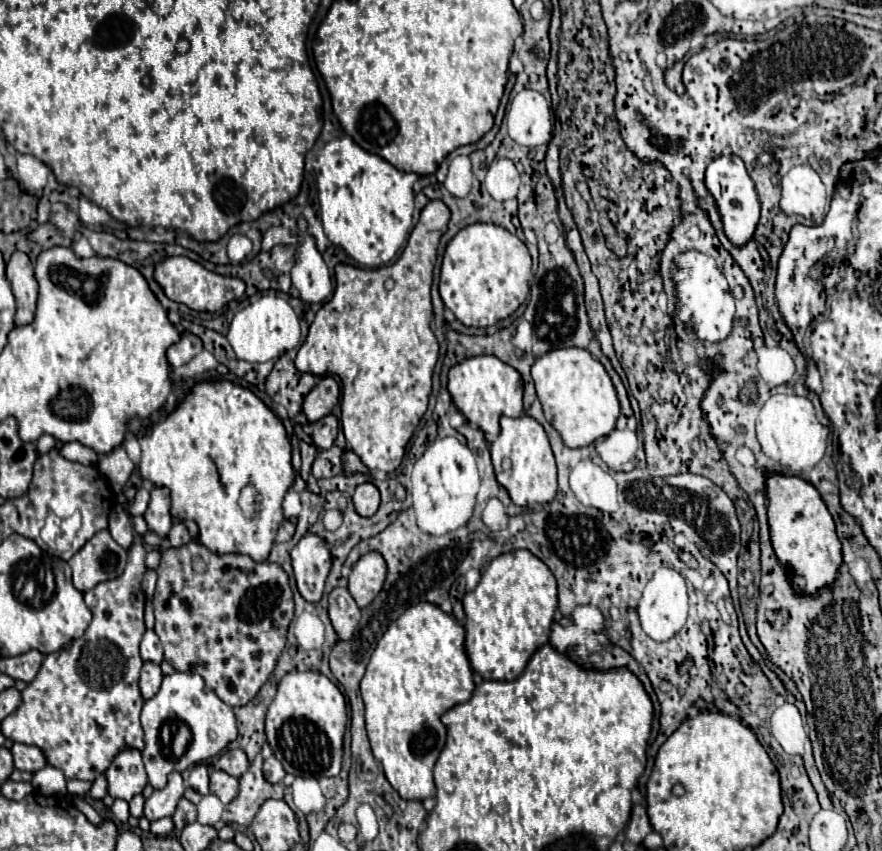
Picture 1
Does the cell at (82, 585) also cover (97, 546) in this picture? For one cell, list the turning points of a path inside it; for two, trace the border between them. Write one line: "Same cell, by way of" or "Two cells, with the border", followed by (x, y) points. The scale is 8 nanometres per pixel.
Same cell, by way of (89, 571)

